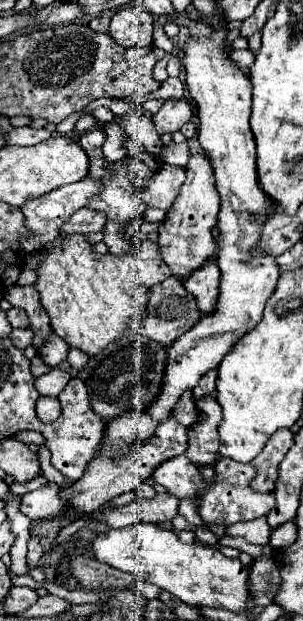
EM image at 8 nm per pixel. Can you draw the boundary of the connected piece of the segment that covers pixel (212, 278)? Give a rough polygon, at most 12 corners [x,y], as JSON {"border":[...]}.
{"border":[[213,260],[199,266],[185,288],[209,314],[219,296],[219,268]]}

